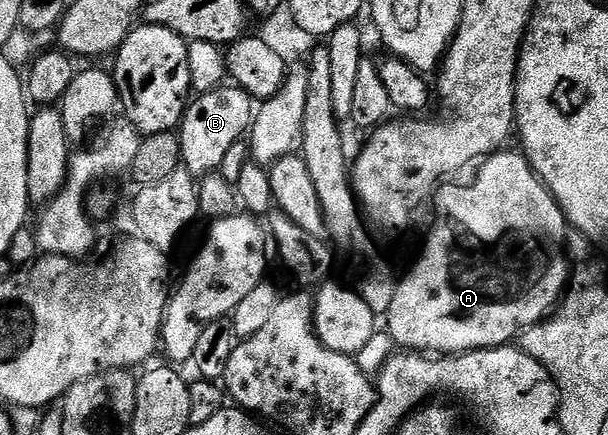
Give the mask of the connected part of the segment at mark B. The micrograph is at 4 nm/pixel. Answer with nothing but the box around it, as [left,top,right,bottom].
[178,87,254,175]

